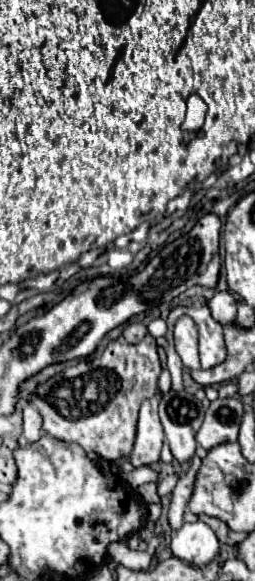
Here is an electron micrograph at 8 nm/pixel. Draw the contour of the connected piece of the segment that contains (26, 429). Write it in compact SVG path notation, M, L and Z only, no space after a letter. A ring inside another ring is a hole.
M25 405L25 407L23 407L23 433L21 433L21 437L19 437L19 445L21 445L21 447L31 445L31 443L35 443L41 435L43 435L43 431L41 431L41 415L37 413L35 407Z

